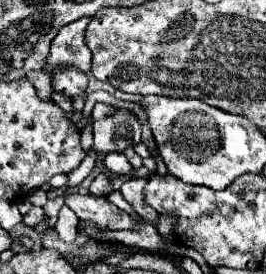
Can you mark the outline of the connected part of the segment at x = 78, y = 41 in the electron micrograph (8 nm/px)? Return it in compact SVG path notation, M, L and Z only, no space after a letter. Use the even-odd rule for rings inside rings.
M83 17L79 21L65 25L57 33L57 37L51 43L47 71L51 71L51 67L57 67L59 63L75 63L75 67L79 67L81 71L89 71L91 51L85 45L85 29L89 21L89 17Z

